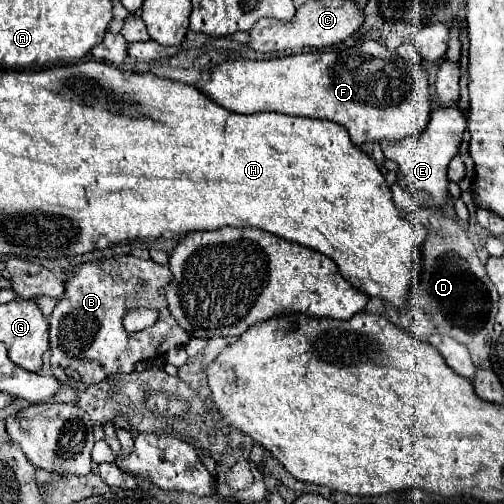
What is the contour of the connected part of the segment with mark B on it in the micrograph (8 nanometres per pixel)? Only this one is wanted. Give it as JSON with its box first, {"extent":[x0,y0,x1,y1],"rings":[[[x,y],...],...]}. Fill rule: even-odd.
{"extent":[49,256,189,376],"rings":[[[135,256],[109,258],[77,266],[73,276],[67,280],[65,296],[59,300],[49,318],[51,364],[61,368],[77,368],[83,360],[93,360],[99,362],[109,376],[117,376],[133,372],[135,364],[141,360],[161,356],[175,346],[185,346],[189,342],[189,334],[171,316],[163,294],[165,286],[173,280],[171,276],[173,274],[167,266]],[[139,306],[157,308],[161,316],[151,328],[127,332],[121,318],[127,310]]]}

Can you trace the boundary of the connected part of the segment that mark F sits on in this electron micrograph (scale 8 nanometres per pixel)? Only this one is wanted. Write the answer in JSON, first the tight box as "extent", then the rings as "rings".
{"extent":[201,40,431,146],"rings":[[[367,40],[355,48],[341,50],[341,52],[309,52],[309,54],[293,54],[273,60],[223,62],[215,66],[209,74],[211,80],[205,86],[201,86],[201,90],[213,102],[217,102],[219,106],[231,112],[255,114],[255,112],[271,110],[291,116],[331,120],[347,128],[351,142],[355,146],[361,146],[363,142],[403,140],[409,136],[417,136],[427,128],[429,114],[431,114],[431,92],[425,76],[427,74],[425,66],[399,58],[395,52],[389,52],[377,40]]]}

